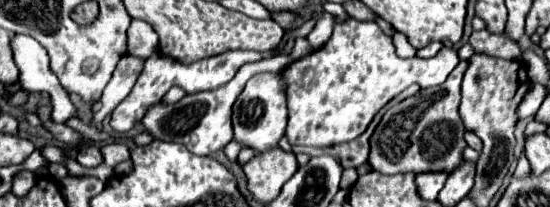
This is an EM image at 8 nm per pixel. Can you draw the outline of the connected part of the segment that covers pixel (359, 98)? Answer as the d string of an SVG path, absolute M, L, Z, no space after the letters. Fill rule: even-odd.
M354 18L334 26L334 32L330 40L316 52L292 62L282 76L288 82L288 128L286 136L290 144L300 144L300 146L332 146L332 144L342 144L358 138L376 112L390 102L394 96L398 96L404 88L410 84L420 84L420 88L430 88L430 86L440 86L450 72L458 64L458 52L454 48L442 48L434 58L422 60L422 58L398 58L394 52L392 38L386 36L376 22L358 22Z

